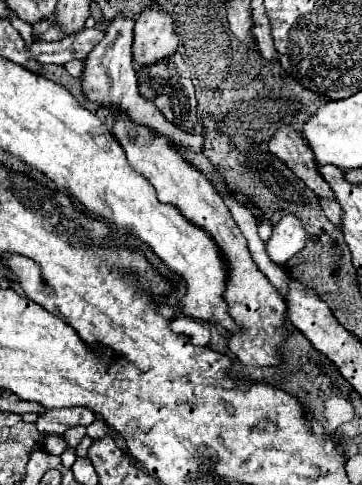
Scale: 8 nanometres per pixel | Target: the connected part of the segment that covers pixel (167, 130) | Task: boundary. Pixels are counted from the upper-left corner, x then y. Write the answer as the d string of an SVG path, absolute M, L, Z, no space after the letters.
M117 16L113 22L109 22L109 28L105 32L105 38L87 54L85 62L83 62L83 74L81 74L81 88L87 100L95 102L97 106L109 108L109 110L119 110L123 114L127 114L131 120L135 120L137 124L145 124L153 130L157 130L159 134L165 136L173 136L175 142L179 142L183 148L191 150L191 152L201 152L203 146L203 136L199 134L189 134L183 128L173 126L171 122L165 120L165 116L147 100L143 100L139 96L137 90L137 76L133 70L133 58L131 58L131 44L133 44L133 20L121 18Z

